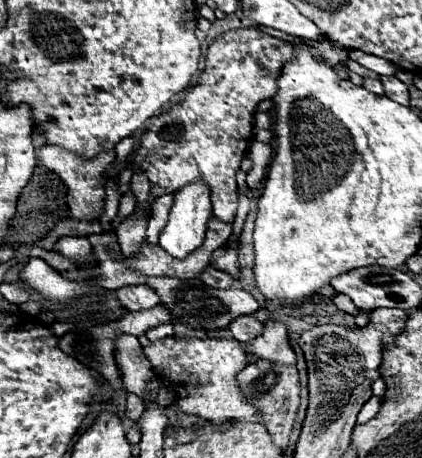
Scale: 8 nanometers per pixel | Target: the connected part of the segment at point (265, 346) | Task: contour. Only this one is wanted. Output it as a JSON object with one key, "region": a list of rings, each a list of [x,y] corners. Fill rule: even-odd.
{"region":[[[267,321],[265,333],[249,343],[241,343],[241,347],[245,347],[245,353],[255,359],[273,361],[279,365],[295,365],[295,353],[289,347],[287,329],[279,323]]]}

